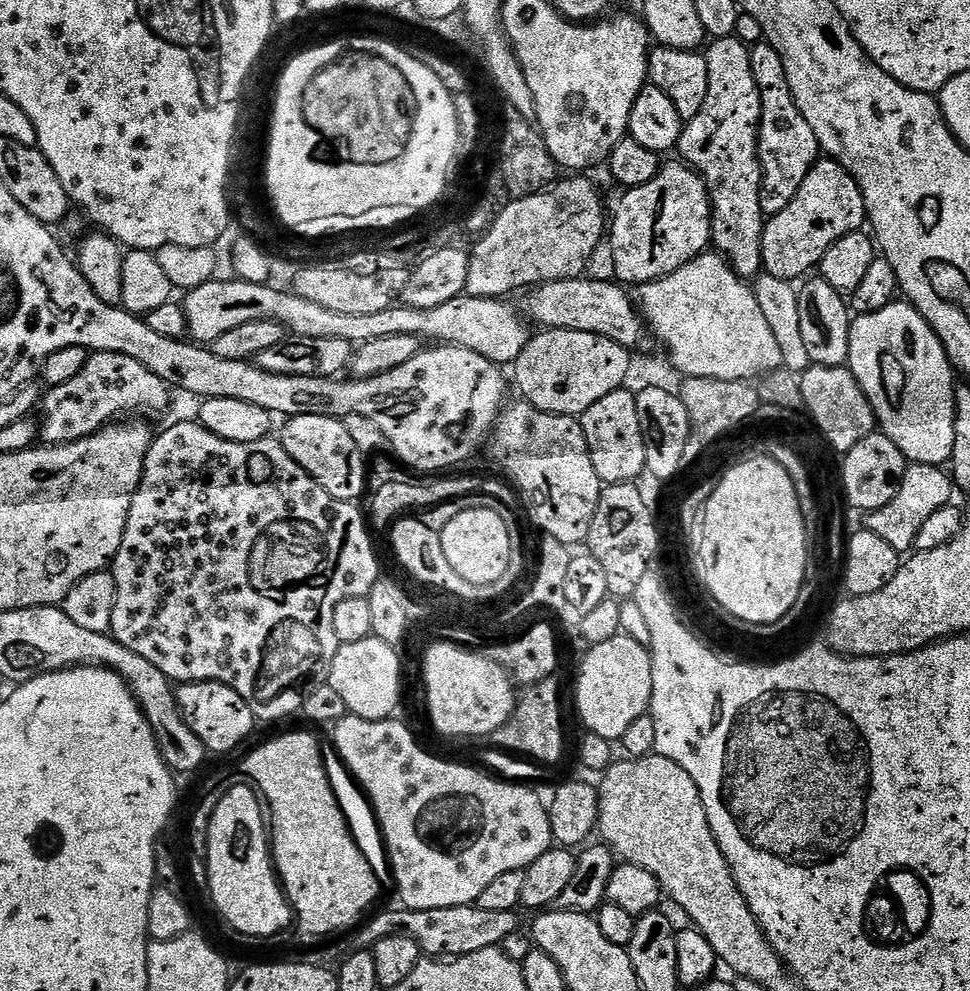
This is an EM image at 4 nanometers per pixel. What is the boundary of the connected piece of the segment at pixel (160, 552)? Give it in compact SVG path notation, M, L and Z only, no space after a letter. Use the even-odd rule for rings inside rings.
M198 422L170 425L161 436L159 433L153 439L146 454L144 473L130 506L126 534L110 565L116 583L110 634L126 650L130 650L138 658L146 658L146 662L150 662L152 669L159 672L165 681L176 680L177 685L218 682L230 686L247 704L252 705L252 714L257 721L284 720L295 712L299 713L310 694L314 694L314 690L327 681L331 663L334 662L341 642L338 634L302 634L302 638L294 638L292 642L292 638L288 638L292 630L292 618L298 618L304 624L324 622L322 626L326 626L330 624L330 618L334 618L334 610L338 610L338 606L346 602L346 598L367 597L381 579L380 564L376 561L376 548L372 545L371 534L368 533L369 525L366 523L365 513L363 516L356 507L355 503L331 496L308 471L298 466L298 462L294 462L294 458L290 458L279 439L226 442L226 438L210 434L210 430L206 430Z

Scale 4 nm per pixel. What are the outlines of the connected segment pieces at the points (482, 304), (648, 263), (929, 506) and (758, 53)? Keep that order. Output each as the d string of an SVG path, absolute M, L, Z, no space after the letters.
M213 278L191 289L185 295L188 297L182 300L188 323L187 335L201 346L210 346L222 338L222 334L238 330L238 326L246 326L246 322L275 320L290 330L292 336L342 338L342 342L350 342L353 346L365 344L374 338L390 338L390 334L410 334L419 336L424 342L439 342L444 346L474 350L474 354L482 354L482 358L491 364L501 366L515 365L530 339L529 321L523 315L520 317L504 298L462 295L450 298L450 302L442 302L442 306L434 306L434 310L393 306L381 310L379 314L337 314L334 310L326 310L316 302L297 296L295 291L279 292L272 287L271 283L255 284L239 278Z
M675 162L676 164L665 163L661 167L659 174L653 178L650 182L646 182L642 186L637 188L629 188L623 194L624 197L620 200L620 205L616 208L616 213L611 213L610 216L610 238L612 234L612 268L616 271L615 279L619 281L621 285L639 286L642 284L649 284L655 280L660 280L664 276L674 274L674 270L678 270L686 262L690 262L694 257L701 255L709 251L710 245L712 244L712 206L708 198L708 187L705 186L703 179L699 174L689 168L687 164L683 162Z
M909 463L901 480L900 489L894 498L881 509L867 513L867 531L878 534L878 538L882 538L882 542L887 542L889 546L894 546L896 552L911 553L916 547L918 532L929 521L930 516L936 510L942 510L953 503L952 492L954 493L953 477L943 467L935 464Z
M760 42L757 48L751 49L751 54L750 66L754 70L754 82L758 82L760 91L760 205L765 217L771 218L781 216L791 208L794 198L800 195L804 187L806 174L810 174L810 170L816 165L817 160L821 159L822 153L818 138L810 130L810 122L806 122L806 118L802 118L802 114L794 102L792 90L786 78L784 63L778 50L774 50L774 46L770 46L766 42Z

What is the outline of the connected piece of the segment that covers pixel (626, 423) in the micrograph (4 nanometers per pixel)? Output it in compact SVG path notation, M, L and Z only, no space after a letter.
M622 387L606 394L606 398L598 398L598 402L594 402L582 417L594 470L598 470L598 478L605 485L639 481L639 476L643 477L648 467L642 422L638 422L636 392L628 391L627 387Z

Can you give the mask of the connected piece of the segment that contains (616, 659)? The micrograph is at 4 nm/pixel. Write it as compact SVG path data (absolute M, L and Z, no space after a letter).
M623 634L601 644L593 644L587 651L580 664L580 677L576 680L576 708L580 711L580 720L589 733L611 742L619 741L626 730L630 730L630 726L649 711L652 703L652 653L634 638Z

